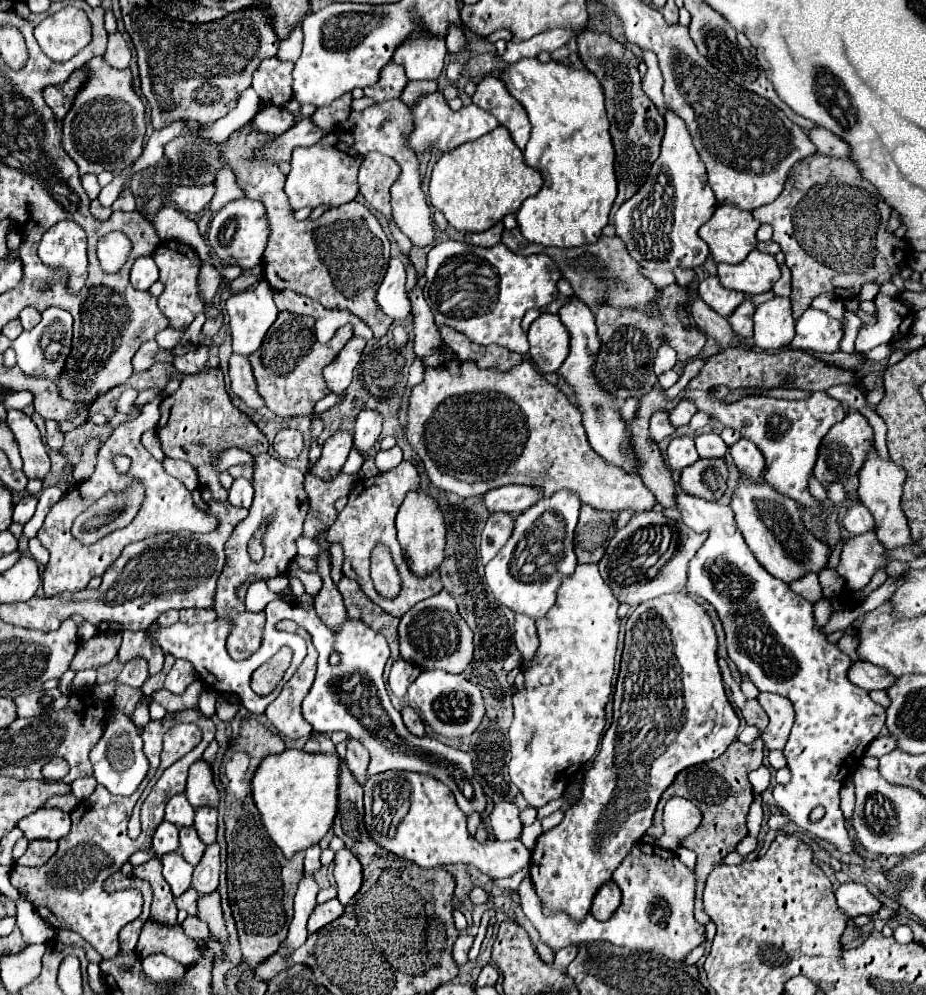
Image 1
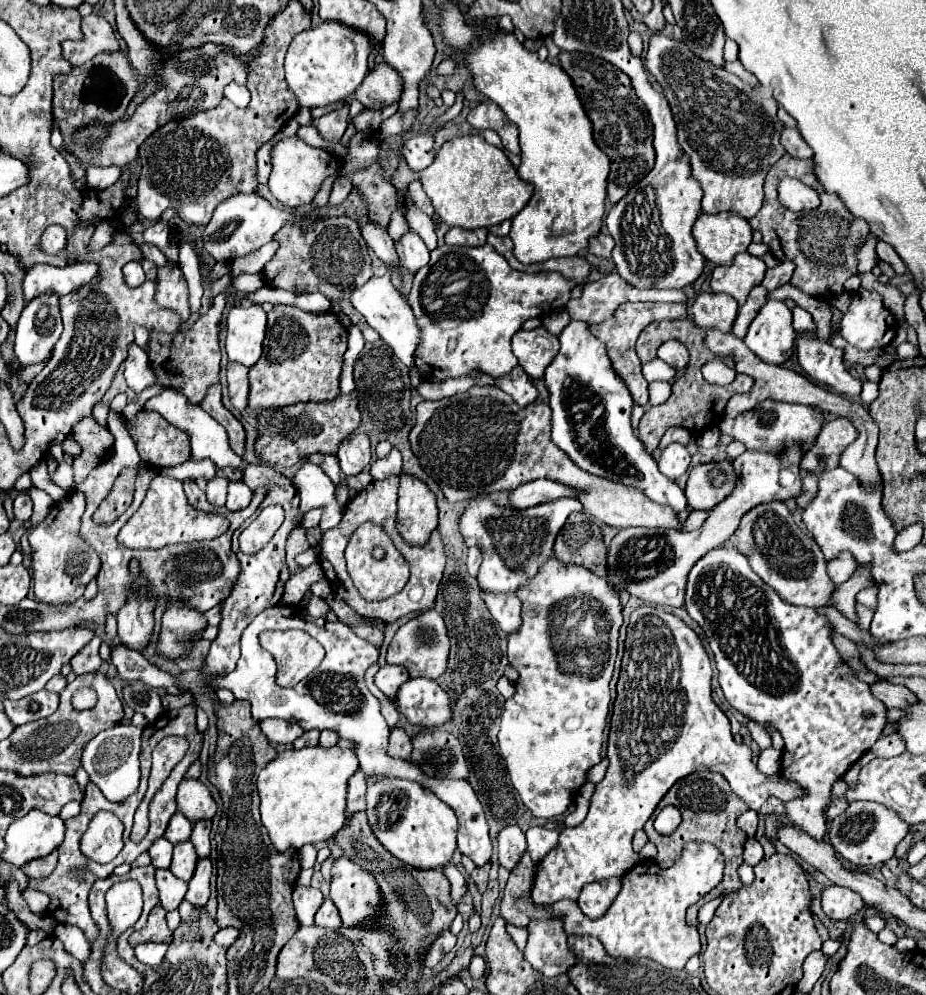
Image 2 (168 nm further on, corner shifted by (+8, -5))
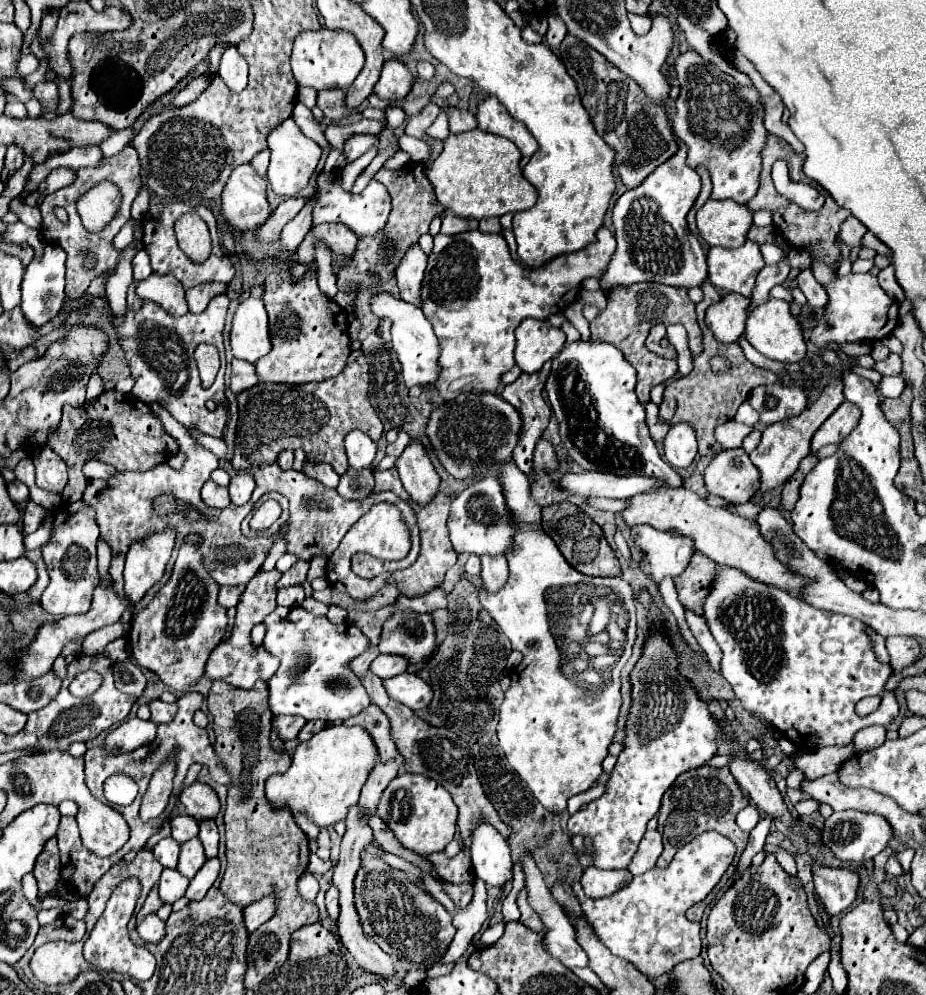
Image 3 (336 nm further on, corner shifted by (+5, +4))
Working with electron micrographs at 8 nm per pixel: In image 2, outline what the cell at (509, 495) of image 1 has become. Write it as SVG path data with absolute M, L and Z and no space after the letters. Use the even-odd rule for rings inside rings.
M533 480L533 482L521 484L521 486L517 486L517 490L509 492L509 506L515 510L525 510L529 506L537 506L541 502L551 502L551 500L557 500L563 496L577 498L577 492L559 482Z

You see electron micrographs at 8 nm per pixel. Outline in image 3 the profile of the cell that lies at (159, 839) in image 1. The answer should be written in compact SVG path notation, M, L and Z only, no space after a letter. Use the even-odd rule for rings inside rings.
M168 837L168 839L158 841L158 843L156 843L156 847L152 849L152 853L154 853L154 857L156 857L164 867L174 869L174 867L176 867L176 863L178 863L180 845L178 845L172 837Z

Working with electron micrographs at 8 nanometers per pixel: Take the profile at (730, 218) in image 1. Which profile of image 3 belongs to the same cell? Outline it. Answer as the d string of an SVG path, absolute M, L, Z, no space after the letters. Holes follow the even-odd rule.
M708 199L696 213L696 227L708 247L740 247L752 225L752 213L736 201Z

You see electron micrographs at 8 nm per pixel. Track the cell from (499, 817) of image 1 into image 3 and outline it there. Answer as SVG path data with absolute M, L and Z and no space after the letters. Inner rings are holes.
M522 855L520 861L524 863L524 873L526 873L526 889L528 889L528 897L530 897L530 905L534 907L534 911L540 915L544 927L546 927L546 933L544 933L544 943L546 943L546 949L552 957L556 957L558 961L562 961L568 969L574 969L574 967L588 967L588 955L584 953L584 949L578 945L576 941L576 931L574 927L570 925L566 913L562 911L562 907L554 901L550 889L546 887L544 879L542 879L542 873L538 871L534 859L530 859L530 855Z

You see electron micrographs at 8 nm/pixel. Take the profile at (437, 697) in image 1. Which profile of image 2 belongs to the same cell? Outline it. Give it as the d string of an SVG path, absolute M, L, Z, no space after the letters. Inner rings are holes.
M411 678L397 692L397 710L415 726L437 728L453 718L455 704L431 678Z

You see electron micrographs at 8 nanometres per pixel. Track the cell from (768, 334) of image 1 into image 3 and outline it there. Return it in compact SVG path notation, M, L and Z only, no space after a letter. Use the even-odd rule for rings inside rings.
M768 299L764 305L758 305L746 321L746 339L756 351L760 351L768 359L792 363L792 361L802 361L806 357L806 343L802 337L802 327L796 321L796 317L790 313L788 301Z

